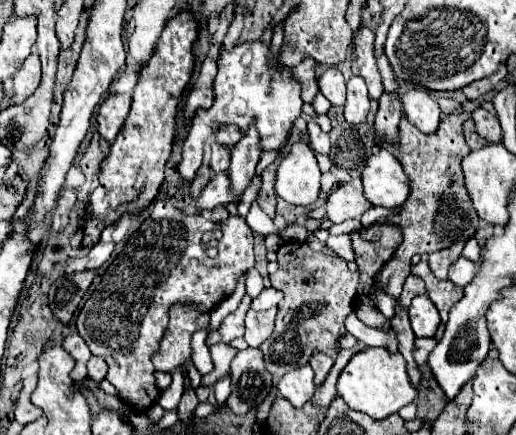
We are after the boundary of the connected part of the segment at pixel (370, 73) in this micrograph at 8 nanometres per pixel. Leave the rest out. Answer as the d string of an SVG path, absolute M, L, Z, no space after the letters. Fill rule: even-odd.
M367 27L359 29L355 33L351 71L353 71L353 75L359 75L365 79L365 83L369 87L369 97L379 101L379 97L383 93L383 85L381 85L381 75L377 69L377 63L375 63L373 41L375 41L375 35Z

